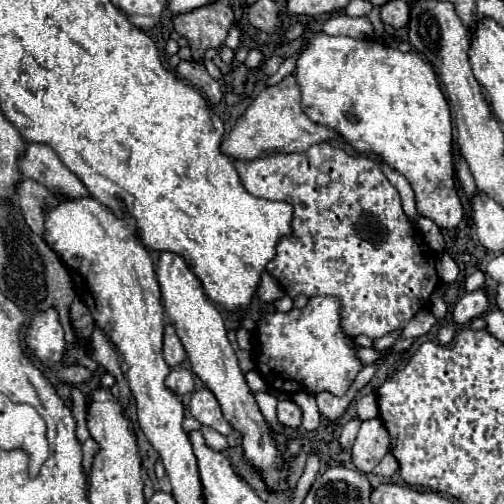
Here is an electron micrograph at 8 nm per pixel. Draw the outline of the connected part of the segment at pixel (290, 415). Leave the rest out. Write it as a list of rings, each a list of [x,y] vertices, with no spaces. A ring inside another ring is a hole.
[[[286,399],[286,401],[278,401],[278,419],[280,423],[284,423],[286,427],[292,427],[292,429],[298,429],[302,425],[302,411],[300,407]]]

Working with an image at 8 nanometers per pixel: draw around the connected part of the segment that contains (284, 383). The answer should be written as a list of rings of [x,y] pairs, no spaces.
[[[312,297],[304,309],[292,309],[290,313],[268,313],[254,335],[254,361],[260,375],[268,377],[278,389],[296,393],[320,393],[330,391],[342,397],[356,373],[362,369],[360,359],[352,349],[352,337],[346,337],[340,329],[340,303],[334,297]]]

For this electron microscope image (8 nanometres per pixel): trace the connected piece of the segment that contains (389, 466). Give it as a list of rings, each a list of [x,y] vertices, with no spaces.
[[[386,453],[384,455],[384,459],[378,463],[378,467],[374,469],[374,473],[376,475],[384,475],[384,477],[392,477],[392,475],[396,475],[398,473],[398,461],[396,461],[396,457],[392,455],[392,453]]]

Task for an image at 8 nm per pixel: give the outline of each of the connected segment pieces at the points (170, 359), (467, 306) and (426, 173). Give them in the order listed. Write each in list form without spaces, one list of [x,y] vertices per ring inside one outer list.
[[[168,323],[164,329],[164,359],[170,367],[176,367],[184,361],[184,357],[186,357],[186,351],[184,351],[174,327]]]
[[[486,285],[478,287],[476,291],[464,293],[462,299],[454,305],[454,321],[458,325],[466,325],[468,321],[484,315],[488,307],[488,297],[486,297]]]
[[[306,29],[302,55],[296,63],[296,81],[302,91],[302,109],[312,121],[336,129],[356,151],[382,157],[410,181],[420,215],[430,217],[442,229],[456,229],[464,217],[464,207],[454,187],[450,107],[430,63],[416,53],[402,53],[378,41],[330,37]]]

